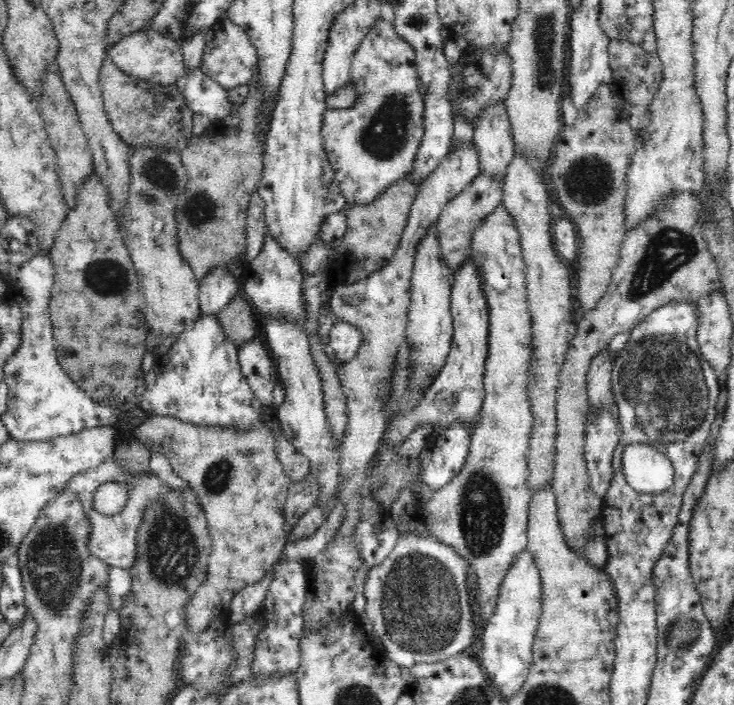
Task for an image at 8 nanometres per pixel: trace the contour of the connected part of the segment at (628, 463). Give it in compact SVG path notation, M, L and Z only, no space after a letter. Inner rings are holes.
M640 443L624 449L623 472L629 486L643 495L664 495L675 478L672 462L655 448Z

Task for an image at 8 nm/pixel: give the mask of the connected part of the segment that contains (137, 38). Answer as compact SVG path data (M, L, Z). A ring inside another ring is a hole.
M151 29L132 32L132 34L121 38L112 45L110 50L107 50L107 57L116 64L120 71L134 75L138 79L154 81L154 83L163 85L176 83L180 76L187 72L184 63L183 43L164 37Z

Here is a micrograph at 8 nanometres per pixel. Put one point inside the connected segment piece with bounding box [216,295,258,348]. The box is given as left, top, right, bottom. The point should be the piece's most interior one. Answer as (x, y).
(236, 319)

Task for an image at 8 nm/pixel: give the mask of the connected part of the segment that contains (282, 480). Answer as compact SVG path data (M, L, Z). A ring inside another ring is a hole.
M153 415L141 417L140 422L134 426L133 435L151 452L167 456L173 472L186 480L191 491L198 496L201 508L206 513L208 526L210 526L212 552L206 580L204 584L200 584L200 588L196 588L185 613L188 630L183 640L187 643L194 640L200 632L204 632L214 617L229 610L236 592L262 580L273 568L274 562L280 558L285 545L288 544L284 511L292 481L285 477L284 466L278 461L275 431L265 423L258 423L247 431L234 431L234 429L218 426L206 427L187 423L173 416Z

